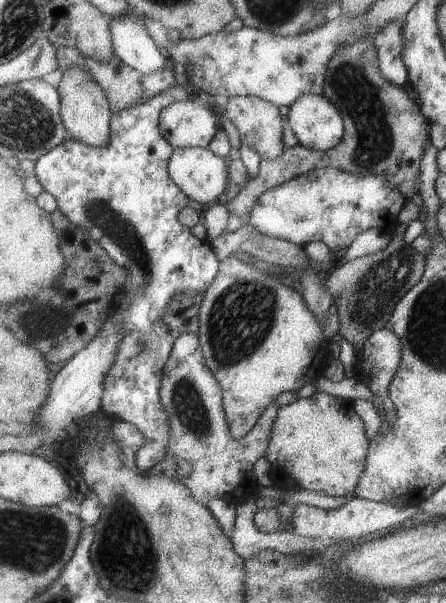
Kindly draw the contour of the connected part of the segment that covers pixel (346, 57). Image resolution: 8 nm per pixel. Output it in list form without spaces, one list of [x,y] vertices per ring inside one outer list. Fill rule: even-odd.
[[[366,35],[359,38],[354,44],[344,45],[329,60],[328,72],[325,78],[325,96],[328,97],[340,110],[345,118],[345,135],[340,144],[327,151],[315,151],[306,148],[301,142],[298,146],[286,147],[285,151],[276,158],[262,159],[258,174],[249,179],[249,183],[228,203],[229,212],[240,218],[242,226],[249,222],[252,209],[256,206],[258,198],[267,190],[284,184],[301,174],[314,169],[337,168],[358,176],[382,175],[392,186],[400,189],[408,199],[414,194],[420,194],[420,184],[416,184],[421,176],[422,159],[425,153],[427,140],[430,139],[430,122],[422,112],[418,100],[414,100],[406,87],[397,85],[381,73],[379,69],[376,38]]]

